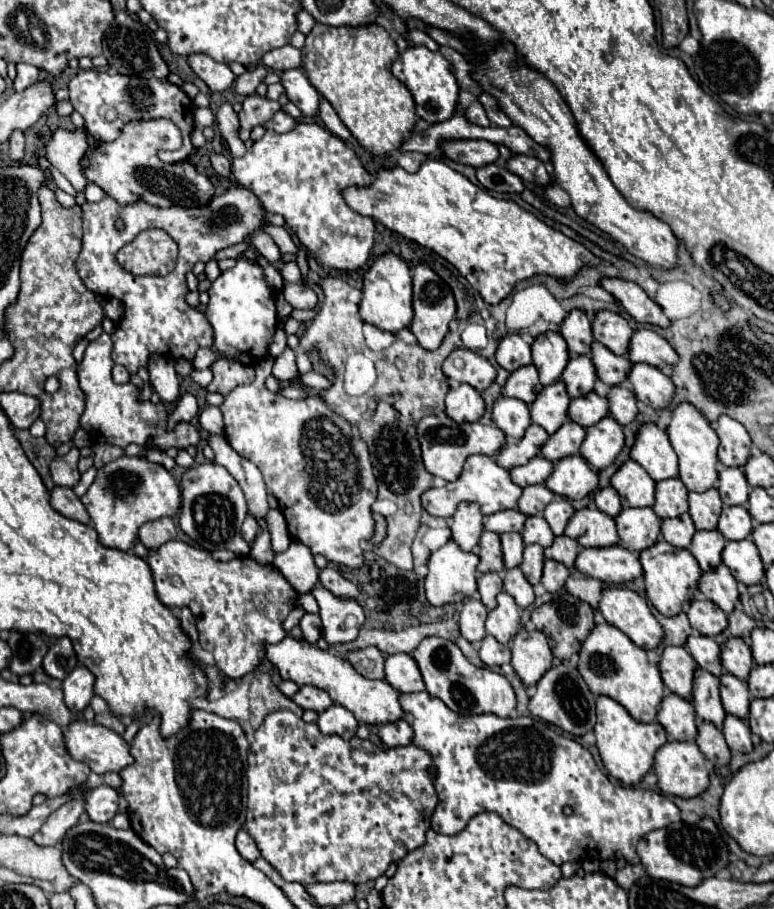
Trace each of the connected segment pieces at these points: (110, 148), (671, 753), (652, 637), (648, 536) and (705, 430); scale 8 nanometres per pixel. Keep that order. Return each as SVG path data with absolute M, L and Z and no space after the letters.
M162 118L157 120L132 120L130 124L126 124L122 128L120 136L114 142L100 144L94 150L88 150L84 154L84 158L80 160L80 168L82 168L88 182L98 184L108 196L118 200L118 204L136 204L138 200L146 200L148 204L152 204L156 208L206 206L214 198L214 192L216 192L212 182L208 180L208 176L198 172L196 166L188 160L182 160L182 162L176 162L176 164L164 164L156 156L158 150L178 150L180 146L182 146L182 132L172 121Z
M668 740L654 756L654 772L664 794L692 798L708 788L708 762L696 742Z
M606 588L598 610L608 624L622 630L638 648L652 650L662 642L662 626L652 616L646 600L628 588Z
M624 508L614 520L620 544L630 552L652 546L660 536L660 518L652 508Z
M678 404L672 410L672 418L666 432L668 432L672 448L678 454L678 470L680 470L680 480L684 482L684 486L692 492L704 492L712 488L718 478L718 466L716 466L718 464L718 456L716 456L718 436L712 430L710 422L702 416L702 412L698 412L694 404Z

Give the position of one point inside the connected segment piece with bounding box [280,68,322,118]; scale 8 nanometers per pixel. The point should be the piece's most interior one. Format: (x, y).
(300, 92)

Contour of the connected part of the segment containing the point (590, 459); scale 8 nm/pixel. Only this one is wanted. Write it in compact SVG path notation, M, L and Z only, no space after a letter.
M606 416L586 430L586 438L580 446L580 456L590 464L590 468L600 472L614 462L622 446L624 446L622 426L614 418Z

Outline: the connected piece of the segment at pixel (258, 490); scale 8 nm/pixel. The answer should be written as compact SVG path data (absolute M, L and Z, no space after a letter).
M210 436L208 444L212 446L216 458L216 464L222 464L228 468L228 472L238 480L246 500L248 500L248 510L256 520L264 520L266 514L270 512L268 500L266 500L266 486L262 480L260 470L246 458L238 456L230 444L226 444L226 438L222 436Z

